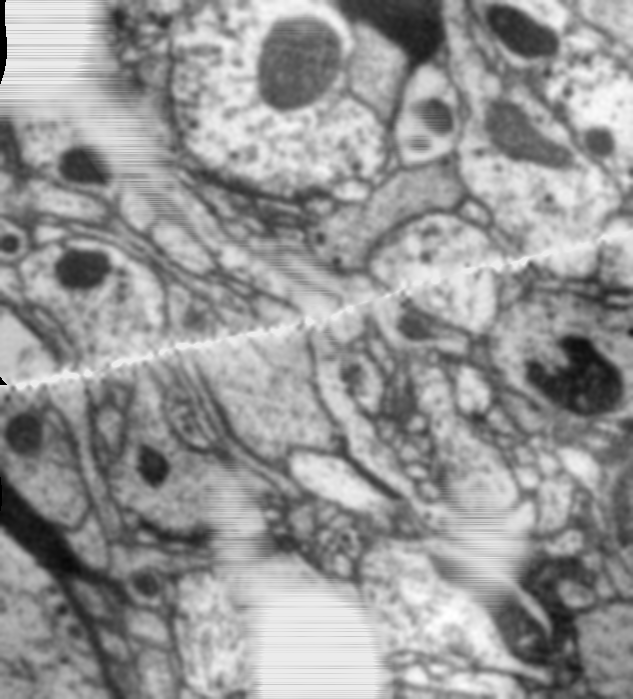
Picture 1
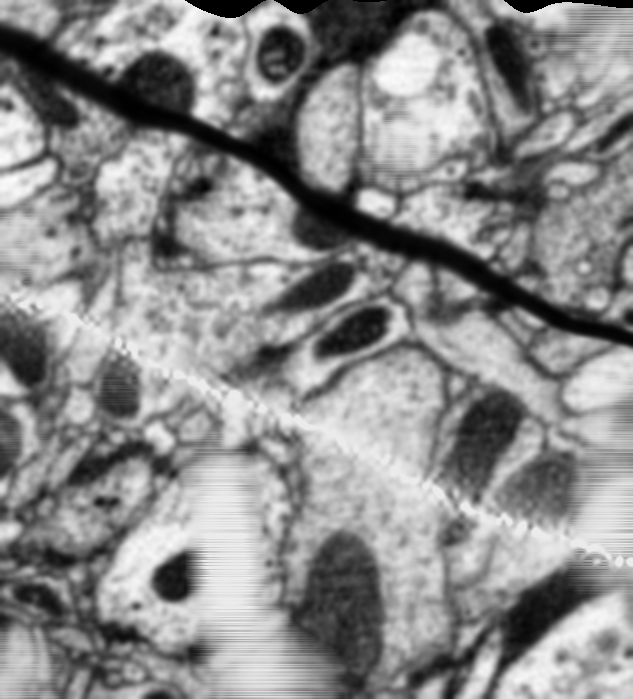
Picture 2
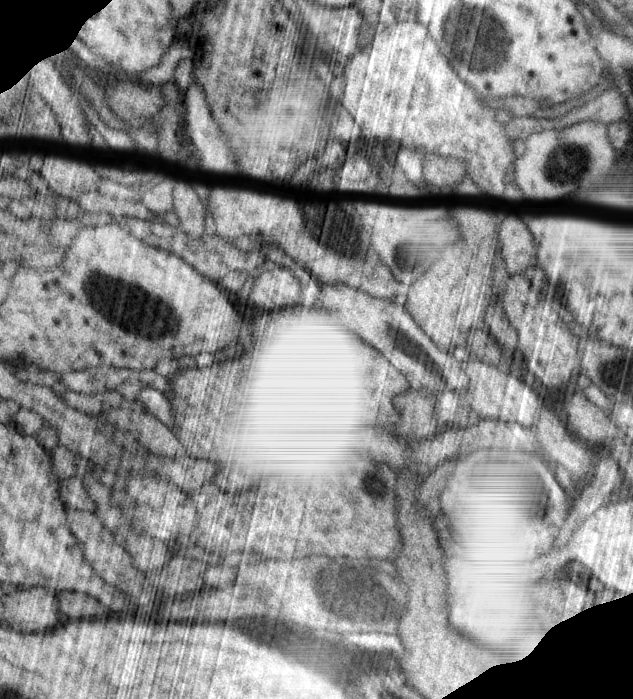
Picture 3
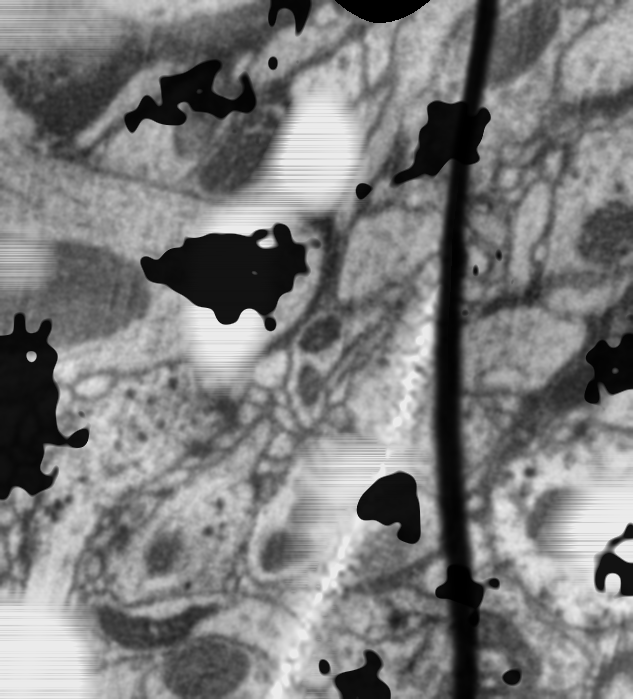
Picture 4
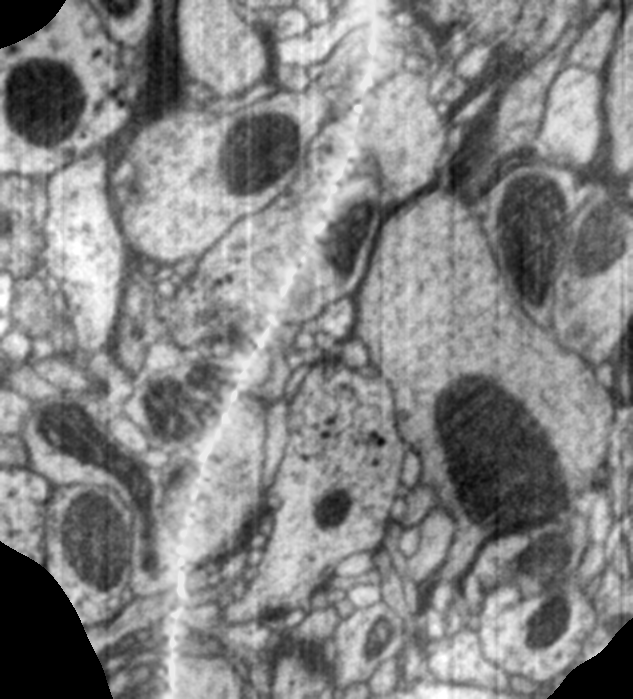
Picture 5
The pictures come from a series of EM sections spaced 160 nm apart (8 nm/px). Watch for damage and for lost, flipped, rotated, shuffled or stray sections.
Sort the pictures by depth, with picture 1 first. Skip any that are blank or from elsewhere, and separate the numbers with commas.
1, 3, 2, 5, 4

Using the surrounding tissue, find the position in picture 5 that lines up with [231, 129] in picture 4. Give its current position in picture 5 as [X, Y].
[563, 239]

